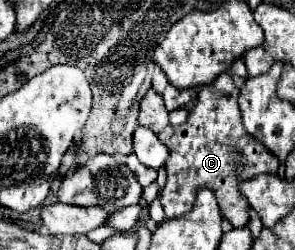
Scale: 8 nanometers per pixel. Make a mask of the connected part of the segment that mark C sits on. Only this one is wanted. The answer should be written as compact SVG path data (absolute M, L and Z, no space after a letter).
M221 74L221 78L213 80L213 86L203 86L199 90L197 104L189 112L185 124L165 126L157 134L169 148L169 158L165 162L167 184L161 196L167 218L187 214L195 202L197 188L205 186L215 192L221 214L227 216L233 226L245 226L249 222L249 208L245 196L239 192L239 182L263 172L275 174L279 160L245 130L237 106L237 94L239 88L233 84L231 74Z

